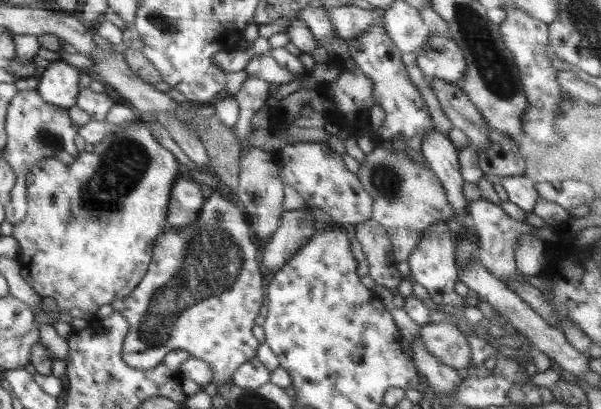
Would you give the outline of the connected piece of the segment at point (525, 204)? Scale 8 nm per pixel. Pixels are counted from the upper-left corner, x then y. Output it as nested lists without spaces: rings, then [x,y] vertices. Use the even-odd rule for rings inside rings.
[[[525,175],[503,177],[497,187],[510,203],[515,203],[525,212],[531,212],[539,199],[533,181]]]

